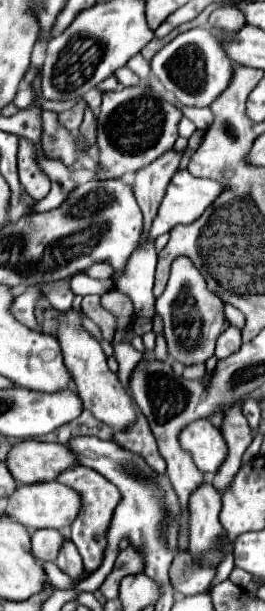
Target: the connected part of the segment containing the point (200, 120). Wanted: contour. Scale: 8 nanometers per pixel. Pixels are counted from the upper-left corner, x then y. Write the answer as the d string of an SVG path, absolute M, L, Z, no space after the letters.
M177 103L177 107L183 111L183 115L187 117L187 119L191 119L193 123L195 123L195 127L197 129L201 129L201 131L205 131L207 129L207 125L211 125L213 123L213 115L211 115L211 111L205 107L205 109L189 109L189 107L183 107L181 103Z

